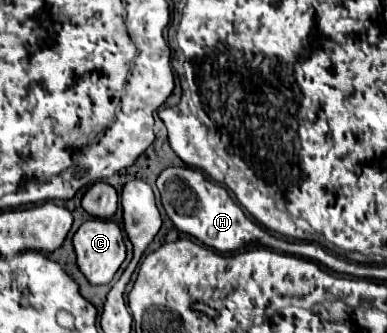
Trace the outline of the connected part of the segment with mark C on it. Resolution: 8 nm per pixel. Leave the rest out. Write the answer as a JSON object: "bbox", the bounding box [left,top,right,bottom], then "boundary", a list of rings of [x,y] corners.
{"bbox":[75,220,127,284],"boundary":[[[87,220],[77,230],[75,238],[75,252],[77,252],[77,266],[87,276],[91,284],[109,284],[121,264],[127,258],[127,248],[123,242],[123,230],[115,220]]]}

